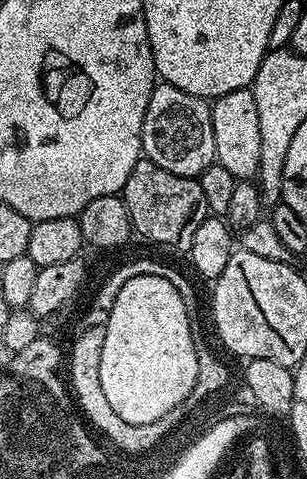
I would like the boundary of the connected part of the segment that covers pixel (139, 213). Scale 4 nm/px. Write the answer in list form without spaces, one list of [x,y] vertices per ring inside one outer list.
[[[140,159],[133,167],[121,194],[131,216],[131,227],[136,234],[148,237],[159,245],[180,245],[183,251],[190,250],[197,227],[209,216],[198,180],[194,177],[173,175],[157,163]]]

